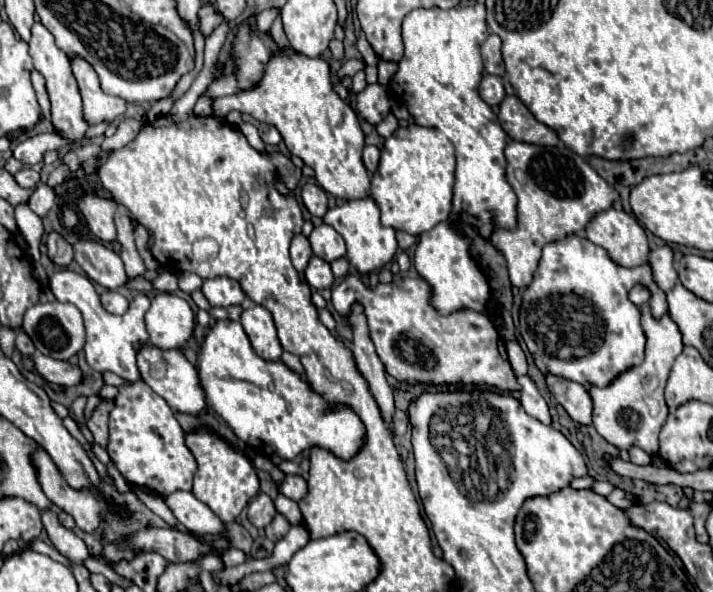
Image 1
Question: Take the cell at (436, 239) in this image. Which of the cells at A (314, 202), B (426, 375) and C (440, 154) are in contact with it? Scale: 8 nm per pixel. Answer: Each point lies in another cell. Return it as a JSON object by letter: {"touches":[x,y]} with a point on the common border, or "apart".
{"A":"apart","B":{"touches":[439,310]},"C":{"touches":[433,227]}}

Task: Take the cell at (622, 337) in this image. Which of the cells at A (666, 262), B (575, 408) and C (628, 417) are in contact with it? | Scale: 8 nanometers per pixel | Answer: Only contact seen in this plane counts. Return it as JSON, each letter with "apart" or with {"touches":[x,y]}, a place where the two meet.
{"A":{"touches":[653,279]},"B":{"touches":[564,378]},"C":{"touches":[632,366]}}

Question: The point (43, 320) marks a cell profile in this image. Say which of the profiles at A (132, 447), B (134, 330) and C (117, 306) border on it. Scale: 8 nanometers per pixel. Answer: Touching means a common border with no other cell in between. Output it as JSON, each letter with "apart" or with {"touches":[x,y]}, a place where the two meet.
{"A":"apart","B":{"touches":[81,316]},"C":"apart"}

